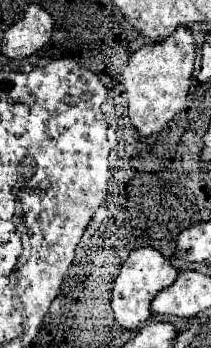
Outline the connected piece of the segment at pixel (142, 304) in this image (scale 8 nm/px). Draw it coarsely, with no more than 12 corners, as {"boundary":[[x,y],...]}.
{"boundary":[[138,248],[112,290],[116,322],[150,316],[152,298],[178,270],[156,248]]}

